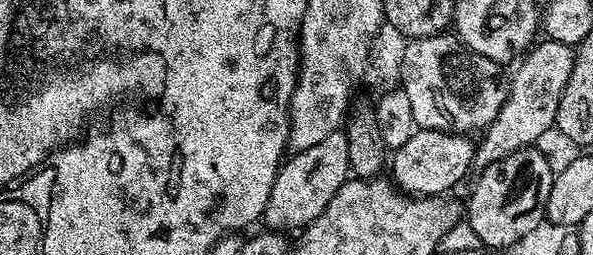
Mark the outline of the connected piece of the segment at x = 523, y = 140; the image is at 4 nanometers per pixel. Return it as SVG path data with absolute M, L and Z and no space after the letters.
M542 39L521 61L514 78L509 78L505 103L500 107L494 122L481 134L482 142L477 142L473 164L475 170L482 170L489 164L504 160L506 156L521 154L523 150L537 146L537 141L549 129L555 128L560 95L564 95L564 83L568 83L568 75L572 75L574 49L559 41Z

